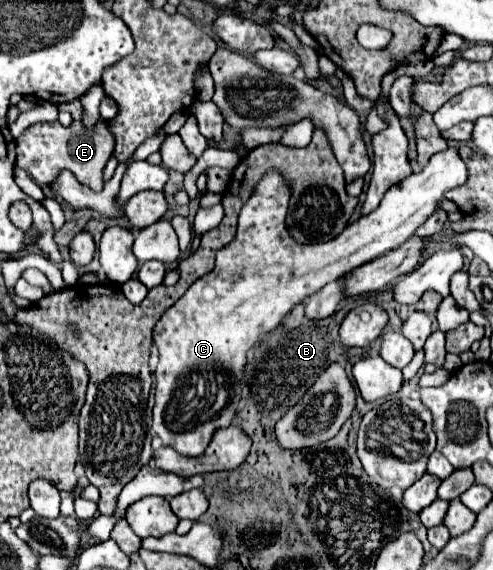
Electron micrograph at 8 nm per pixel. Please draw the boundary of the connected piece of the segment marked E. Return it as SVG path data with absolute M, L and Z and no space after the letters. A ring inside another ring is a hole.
M83 108L69 110L73 116L71 126L61 126L55 122L39 122L29 126L17 140L17 166L31 174L31 178L41 186L51 186L61 170L69 170L83 186L99 192L103 188L103 168L113 154L115 136L109 130L109 122L99 118L93 130L83 126Z

